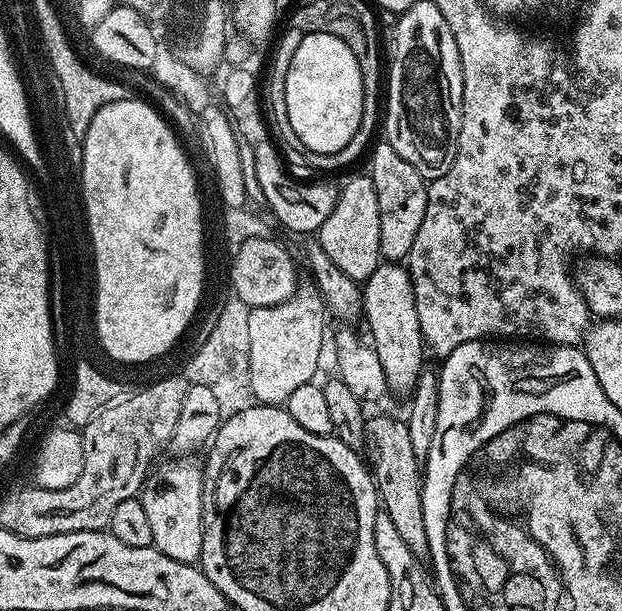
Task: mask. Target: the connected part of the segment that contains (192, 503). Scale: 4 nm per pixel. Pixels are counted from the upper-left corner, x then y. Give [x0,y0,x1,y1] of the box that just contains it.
[139,458,203,564]

